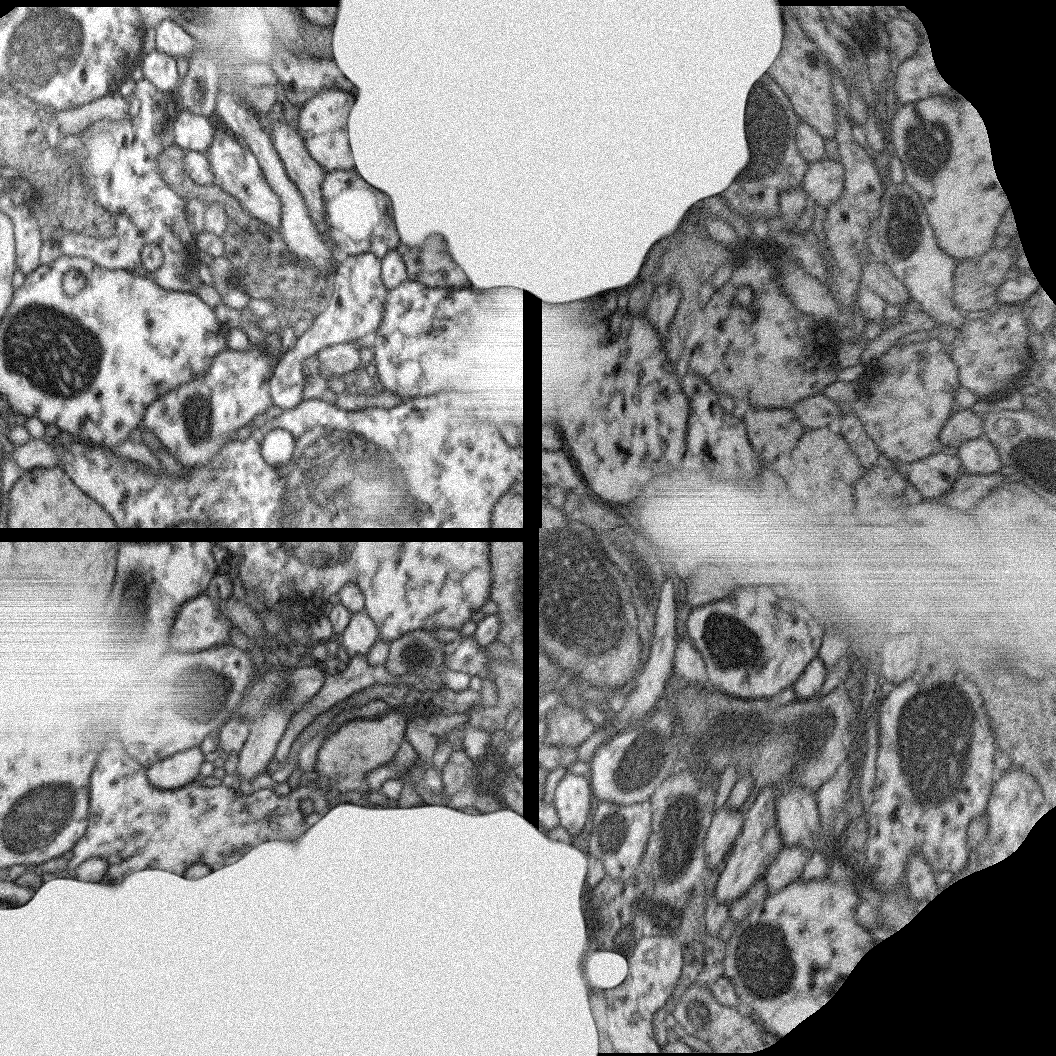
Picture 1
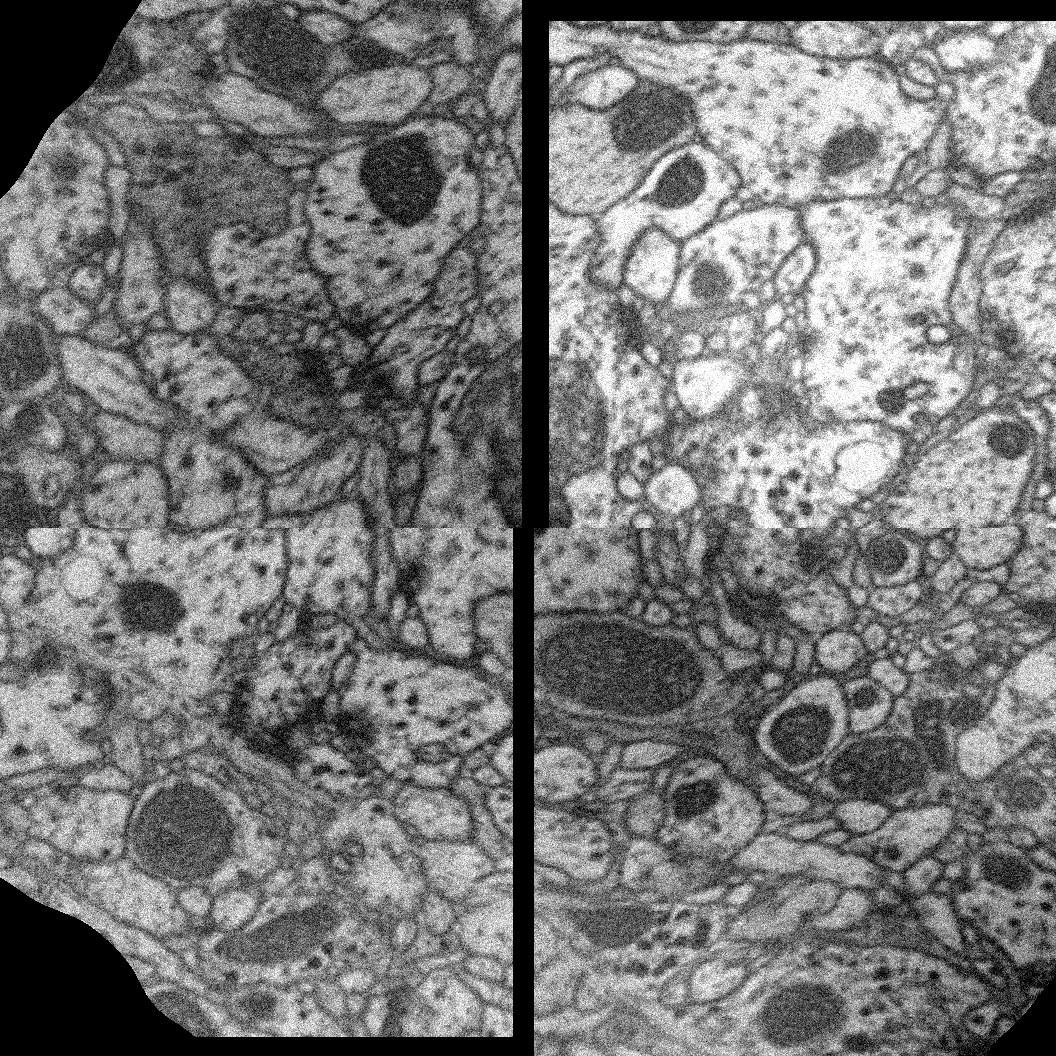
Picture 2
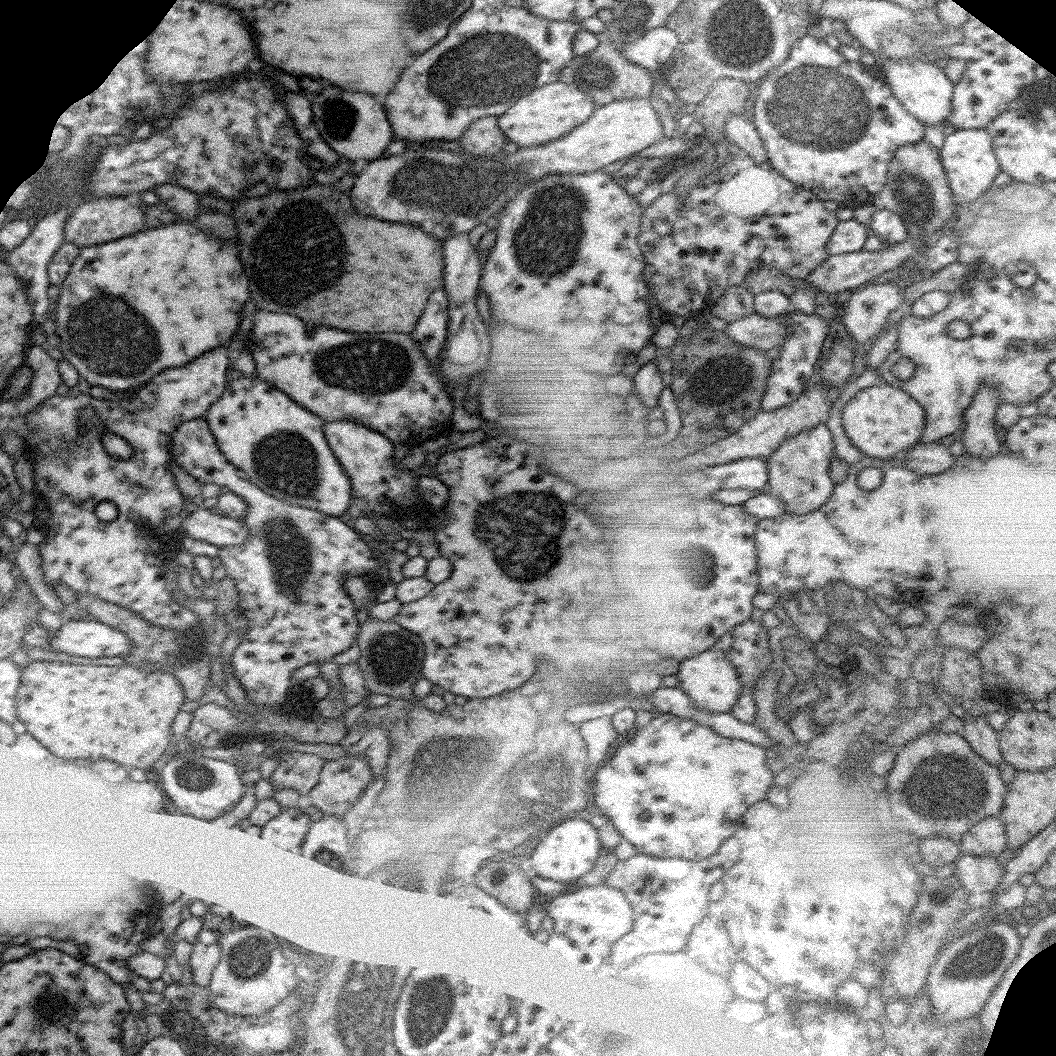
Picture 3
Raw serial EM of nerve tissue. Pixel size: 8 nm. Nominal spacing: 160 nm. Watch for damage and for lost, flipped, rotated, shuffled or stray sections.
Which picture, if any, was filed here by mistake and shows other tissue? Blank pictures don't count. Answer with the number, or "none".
none

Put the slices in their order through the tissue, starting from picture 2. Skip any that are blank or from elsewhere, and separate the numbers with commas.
2, 1, 3

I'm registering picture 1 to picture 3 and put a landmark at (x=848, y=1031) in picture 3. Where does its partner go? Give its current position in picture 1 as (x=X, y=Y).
(x=902, y=343)

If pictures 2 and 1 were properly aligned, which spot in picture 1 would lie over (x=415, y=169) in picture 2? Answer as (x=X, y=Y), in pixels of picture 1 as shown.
(x=41, y=362)

